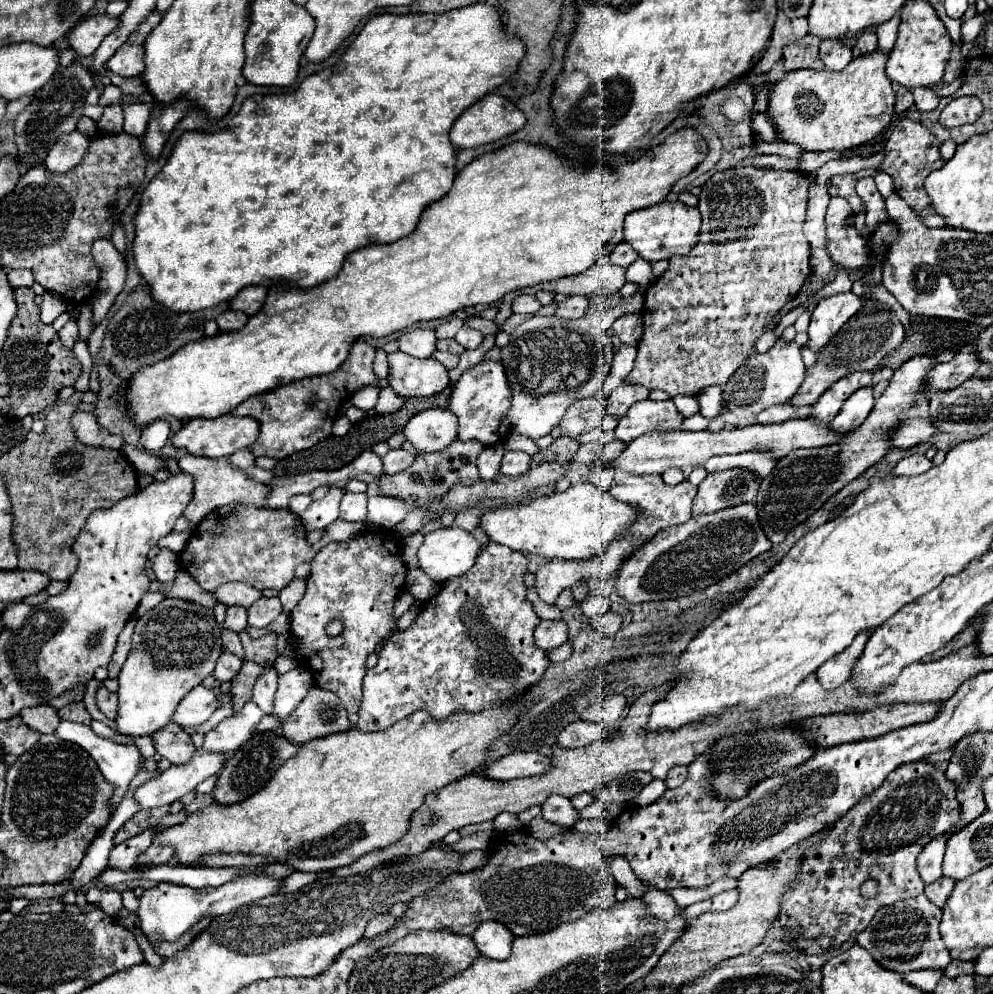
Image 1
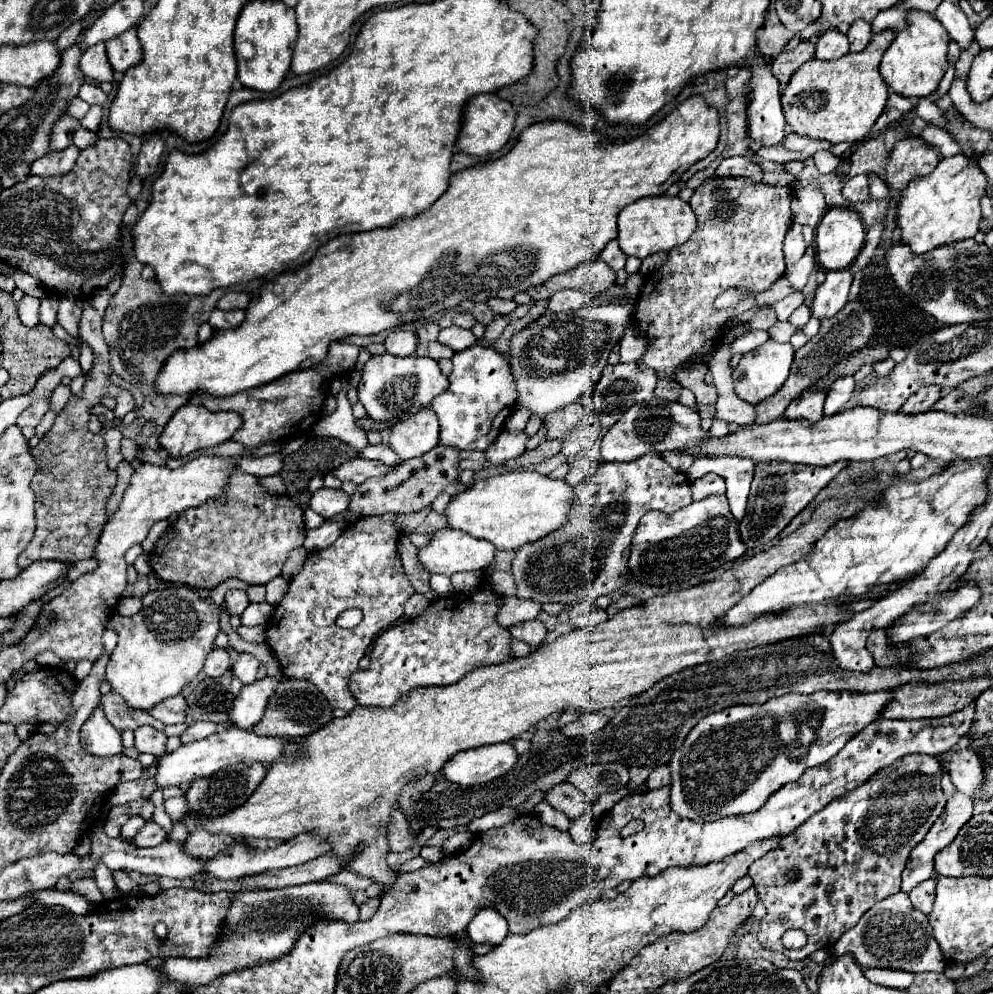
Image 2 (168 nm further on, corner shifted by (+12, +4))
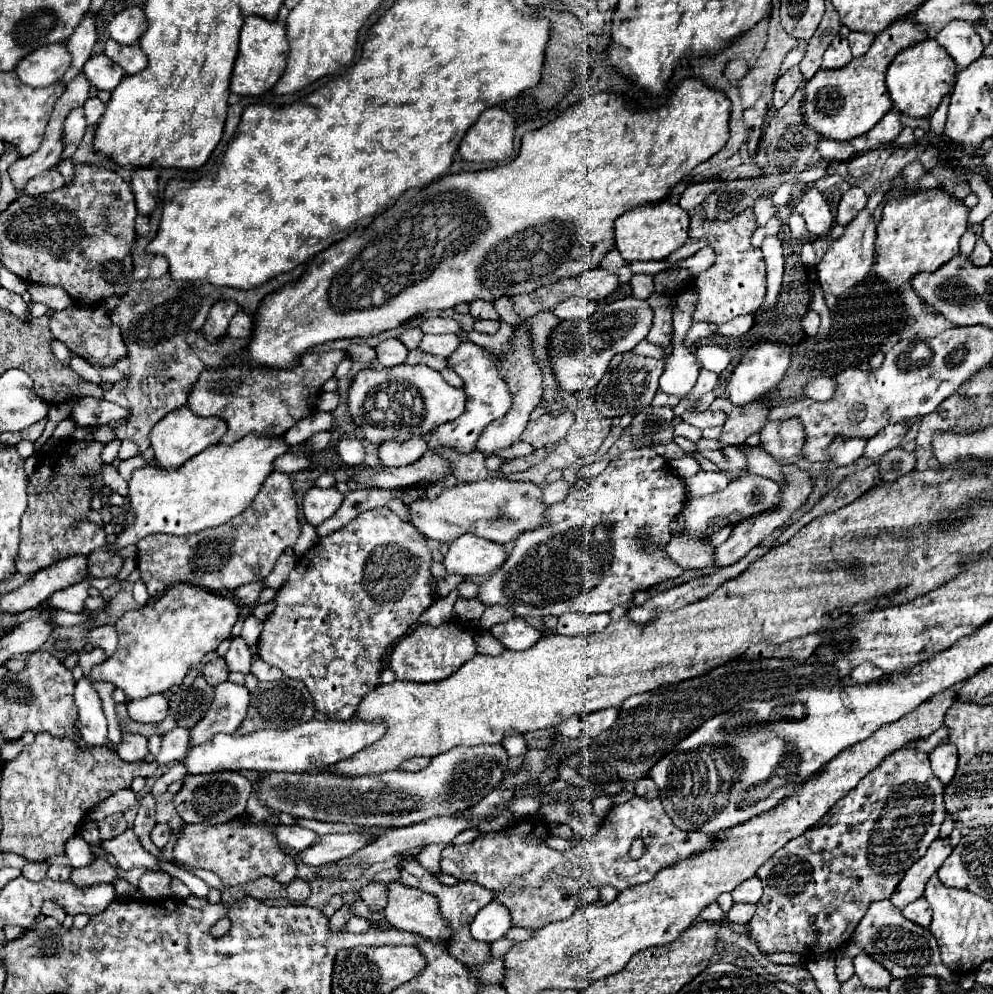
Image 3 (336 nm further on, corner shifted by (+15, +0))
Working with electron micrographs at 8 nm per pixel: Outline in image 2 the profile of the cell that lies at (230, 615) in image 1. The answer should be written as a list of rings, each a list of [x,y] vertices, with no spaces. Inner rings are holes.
[[[228,591],[224,597],[224,605],[230,615],[242,615],[248,605],[248,597],[244,591]]]

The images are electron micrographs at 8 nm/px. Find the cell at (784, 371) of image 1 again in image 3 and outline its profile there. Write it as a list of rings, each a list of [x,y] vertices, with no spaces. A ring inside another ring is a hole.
[[[764,342],[749,348],[739,365],[735,367],[729,383],[727,383],[727,393],[733,405],[747,405],[757,399],[761,399],[769,389],[773,389],[785,375],[791,359],[791,347],[786,344]]]

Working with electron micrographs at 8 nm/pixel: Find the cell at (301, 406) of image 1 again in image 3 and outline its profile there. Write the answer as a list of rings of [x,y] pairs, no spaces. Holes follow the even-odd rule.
[[[343,351],[329,353],[307,353],[291,369],[273,367],[213,367],[203,369],[197,385],[189,393],[187,407],[199,415],[209,413],[227,421],[227,433],[221,443],[231,445],[247,433],[261,433],[269,437],[285,435],[297,421],[315,413],[315,399],[327,379],[335,375],[339,361],[345,357]]]

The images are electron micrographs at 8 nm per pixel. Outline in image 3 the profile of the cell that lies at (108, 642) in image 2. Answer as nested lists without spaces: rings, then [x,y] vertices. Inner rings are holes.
[[[83,677],[75,685],[75,705],[79,713],[79,729],[85,743],[91,747],[107,745],[107,719],[101,707],[97,691],[91,687],[91,679]]]

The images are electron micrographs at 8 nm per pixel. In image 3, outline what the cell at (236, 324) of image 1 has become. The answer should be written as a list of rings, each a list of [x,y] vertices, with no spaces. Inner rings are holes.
[[[239,311],[229,323],[229,337],[251,337],[253,333],[253,315]]]

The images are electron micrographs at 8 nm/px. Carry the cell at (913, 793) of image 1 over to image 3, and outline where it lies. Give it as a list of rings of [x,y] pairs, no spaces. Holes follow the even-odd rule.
[[[899,749],[889,755],[873,773],[869,773],[869,777],[859,781],[853,793],[837,801],[819,825],[789,841],[769,861],[765,861],[765,865],[761,865],[757,877],[763,883],[763,897],[749,921],[751,937],[759,943],[763,953],[787,951],[809,955],[805,959],[815,959],[839,949],[853,937],[853,931],[869,905],[877,899],[889,899],[905,871],[927,853],[929,845],[939,835],[943,819],[943,785],[931,771],[927,753]]]

